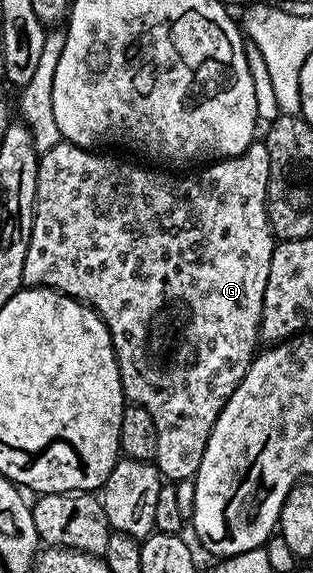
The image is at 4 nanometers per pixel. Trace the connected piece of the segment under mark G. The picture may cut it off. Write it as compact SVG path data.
M256 140L249 148L245 148L245 152L232 158L216 160L206 168L200 169L203 171L200 172L199 178L172 177L170 173L160 172L146 165L134 166L131 162L122 162L121 159L110 158L107 154L110 153L96 152L91 148L60 141L40 157L35 193L35 219L31 225L31 235L25 252L23 286L58 290L60 294L68 294L70 298L92 307L102 318L115 349L123 397L128 403L143 406L149 412L149 416L153 416L153 424L157 424L157 456L154 463L164 479L176 483L186 478L194 478L198 472L207 447L207 437L213 432L213 424L217 424L237 384L241 384L261 340L259 325L265 300L265 284L269 280L269 264L273 260L273 252L277 245L277 239L271 232L271 221L267 218L269 148L266 141Z

